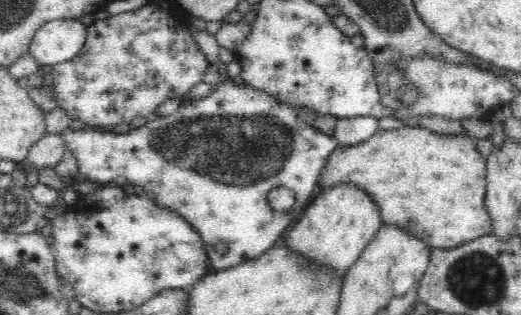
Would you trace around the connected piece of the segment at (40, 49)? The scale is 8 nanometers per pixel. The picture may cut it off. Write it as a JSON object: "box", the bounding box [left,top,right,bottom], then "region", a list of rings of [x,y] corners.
{"box":[29,19,88,65],"region":[[[75,19],[43,24],[33,36],[29,53],[44,65],[58,65],[73,59],[86,42],[88,26]]]}

